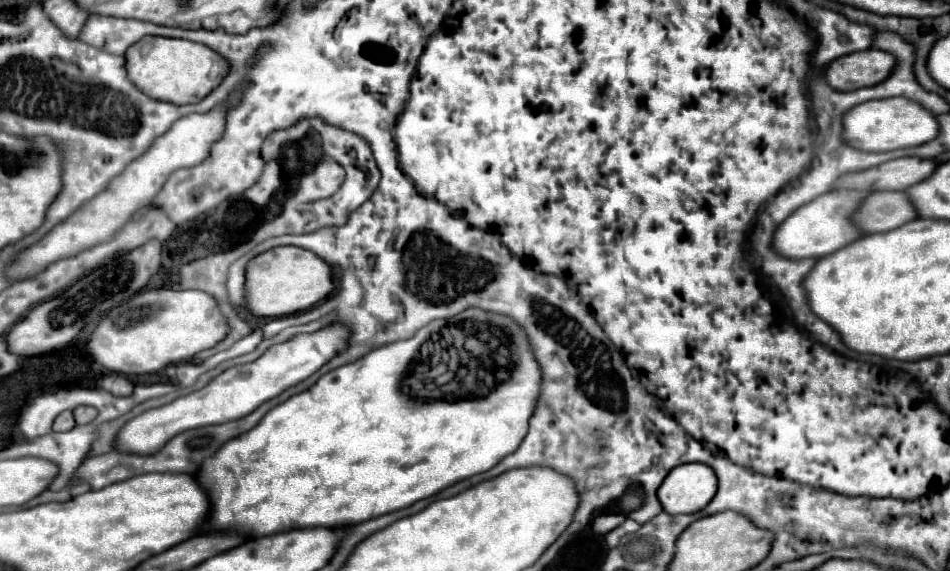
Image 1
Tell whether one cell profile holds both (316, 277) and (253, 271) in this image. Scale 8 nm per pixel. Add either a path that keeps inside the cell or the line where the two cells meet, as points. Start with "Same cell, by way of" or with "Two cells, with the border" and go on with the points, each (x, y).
Same cell, by way of (285, 278)

